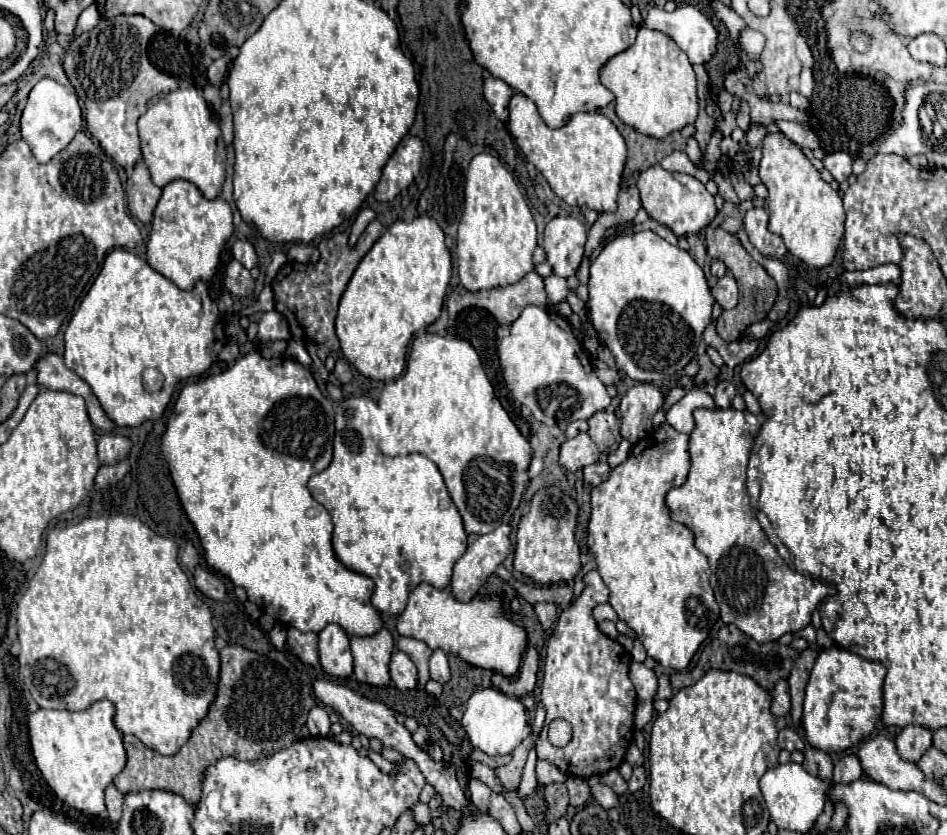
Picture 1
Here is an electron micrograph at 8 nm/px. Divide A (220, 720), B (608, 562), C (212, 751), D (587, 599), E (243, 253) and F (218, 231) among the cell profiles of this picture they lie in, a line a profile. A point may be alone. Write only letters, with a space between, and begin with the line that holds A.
A C
B
D
E
F

